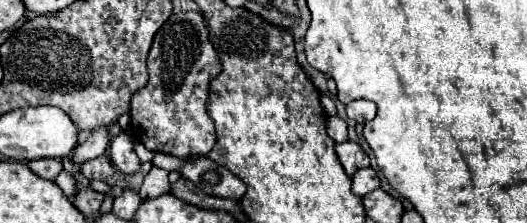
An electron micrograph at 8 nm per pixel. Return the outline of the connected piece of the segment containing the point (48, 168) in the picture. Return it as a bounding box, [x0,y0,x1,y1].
[29,158,63,180]

